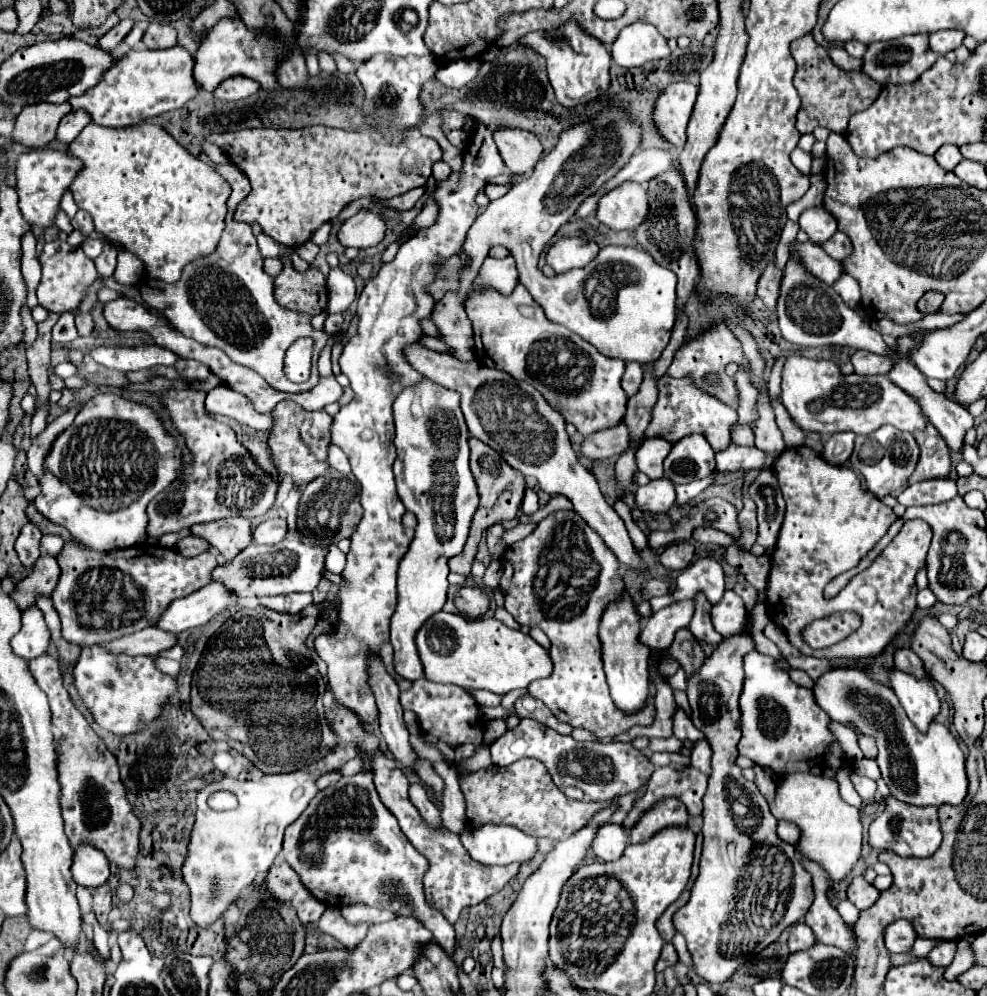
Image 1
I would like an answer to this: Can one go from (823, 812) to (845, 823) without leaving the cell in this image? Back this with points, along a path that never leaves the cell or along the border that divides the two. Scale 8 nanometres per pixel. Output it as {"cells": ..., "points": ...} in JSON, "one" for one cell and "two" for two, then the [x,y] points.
{"cells":"one","points":[[833,821]]}

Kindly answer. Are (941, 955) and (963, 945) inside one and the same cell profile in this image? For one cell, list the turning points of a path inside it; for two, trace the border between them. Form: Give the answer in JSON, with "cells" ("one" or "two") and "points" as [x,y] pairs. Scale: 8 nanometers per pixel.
{"cells":"two","points":[[944,969],[948,968],[948,965],[950,965],[950,963],[952,963],[952,961],[954,960],[954,955],[956,954],[957,949],[956,942]]}

